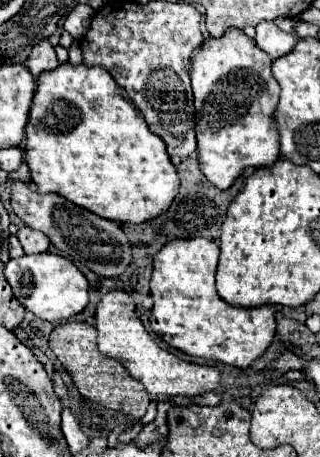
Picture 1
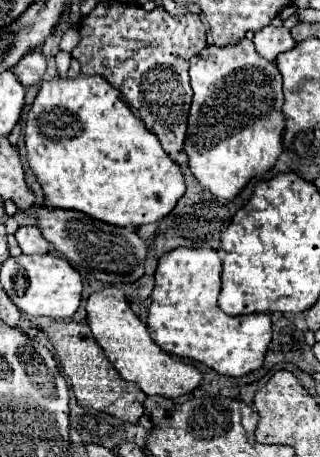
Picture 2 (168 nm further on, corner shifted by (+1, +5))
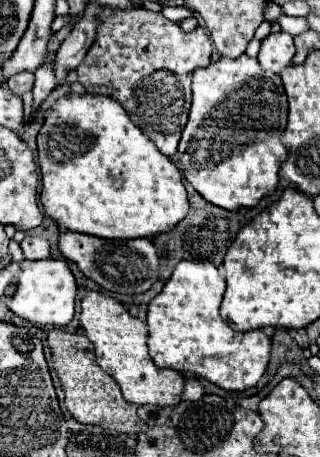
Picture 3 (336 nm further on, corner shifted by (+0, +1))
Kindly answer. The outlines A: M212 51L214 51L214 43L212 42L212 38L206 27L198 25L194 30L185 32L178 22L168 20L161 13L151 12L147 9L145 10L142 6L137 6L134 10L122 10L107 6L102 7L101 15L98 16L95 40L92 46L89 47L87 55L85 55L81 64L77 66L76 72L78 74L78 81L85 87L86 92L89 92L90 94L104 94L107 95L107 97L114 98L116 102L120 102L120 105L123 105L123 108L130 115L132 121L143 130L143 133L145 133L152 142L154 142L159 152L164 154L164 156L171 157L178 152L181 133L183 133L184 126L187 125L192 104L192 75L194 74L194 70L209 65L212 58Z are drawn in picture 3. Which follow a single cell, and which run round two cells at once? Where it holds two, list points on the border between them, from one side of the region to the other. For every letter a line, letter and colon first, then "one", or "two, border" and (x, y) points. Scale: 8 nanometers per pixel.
A: one

